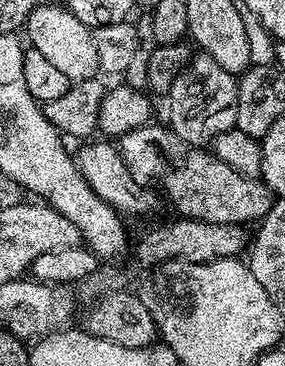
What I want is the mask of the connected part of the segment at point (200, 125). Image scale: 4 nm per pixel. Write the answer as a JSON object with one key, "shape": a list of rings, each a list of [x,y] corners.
{"shape":[[[200,52],[197,55],[168,89],[166,122],[174,133],[182,136],[182,140],[204,148],[213,138],[235,127],[238,116],[238,78],[237,75],[226,72],[226,68],[222,68],[222,64],[218,64],[218,60],[208,54]]]}

